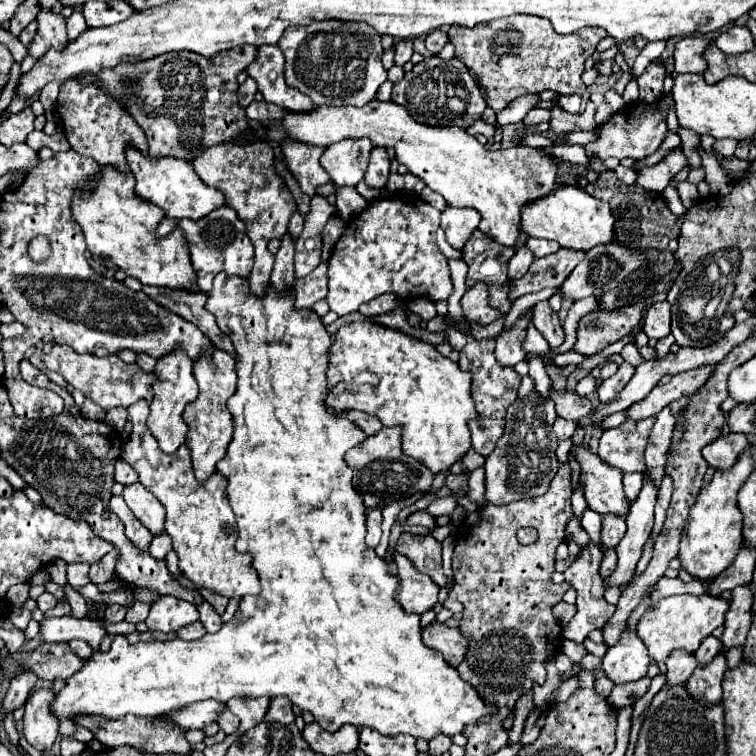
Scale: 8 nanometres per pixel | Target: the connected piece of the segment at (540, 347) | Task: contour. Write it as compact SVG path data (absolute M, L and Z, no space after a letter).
M534 325L528 327L528 337L524 341L524 347L526 347L526 353L538 353L538 355L550 353L550 347L544 343L542 333Z

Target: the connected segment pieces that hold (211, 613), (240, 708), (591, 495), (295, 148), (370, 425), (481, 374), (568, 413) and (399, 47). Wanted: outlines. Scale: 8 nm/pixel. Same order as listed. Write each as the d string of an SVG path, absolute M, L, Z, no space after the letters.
M208 601L202 603L202 605L198 607L198 611L200 611L200 621L202 621L202 625L206 627L208 633L216 633L216 631L222 627L220 615L208 605Z
M234 697L232 701L226 703L226 707L240 719L238 733L244 733L244 731L256 727L264 719L264 713L268 711L268 701L270 701L270 697L258 697L258 699Z
M586 443L576 449L576 459L582 467L588 507L600 515L628 515L630 501L622 489L622 473L618 469L602 465L600 457L596 457Z
M282 139L280 141L282 157L286 163L286 169L292 173L292 177L300 183L300 189L314 197L316 187L322 183L328 183L330 177L320 165L320 155L322 147L318 145L308 145L302 141L292 141L292 139Z
M346 411L346 417L348 417L358 429L362 429L366 435L376 435L376 433L382 429L380 421L376 421L376 417L372 417L372 415L368 415L368 413Z
M470 339L464 349L460 351L460 367L472 373L472 399L476 403L478 409L478 419L470 423L470 431L472 431L472 447L482 455L488 457L492 453L492 449L496 447L498 437L502 435L502 427L504 427L504 417L506 417L506 409L508 405L512 405L512 401L516 401L518 397L518 387L520 387L520 375L512 369L512 367L504 367L496 361L494 357L494 339Z
M550 389L550 399L556 403L556 413L562 419L580 421L592 413L592 405L586 397L580 397L576 393L558 393L556 389Z
M398 41L396 45L394 45L394 49L396 49L396 55L394 55L394 63L396 65L406 65L408 61L410 61L410 57L412 57L412 53L414 53L414 47L412 47L412 41Z

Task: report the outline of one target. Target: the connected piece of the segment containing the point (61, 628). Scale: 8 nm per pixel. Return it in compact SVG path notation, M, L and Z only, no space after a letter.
M92 600L94 603L94 616L86 619L74 619L70 615L64 617L46 617L40 621L40 641L54 643L54 641L72 641L82 639L86 641L92 651L100 651L102 637L106 637L106 629L102 625L104 617L104 603Z

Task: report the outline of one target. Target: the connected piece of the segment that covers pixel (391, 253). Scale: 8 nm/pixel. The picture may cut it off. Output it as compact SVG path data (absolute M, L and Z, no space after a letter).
M386 197L368 203L368 207L348 221L342 237L334 245L332 257L328 259L328 307L338 315L348 315L358 311L362 303L370 299L394 293L402 299L410 297L432 297L432 301L448 299L452 293L448 261L436 245L436 229L440 223L440 211L428 205L422 199L404 199L404 197Z

